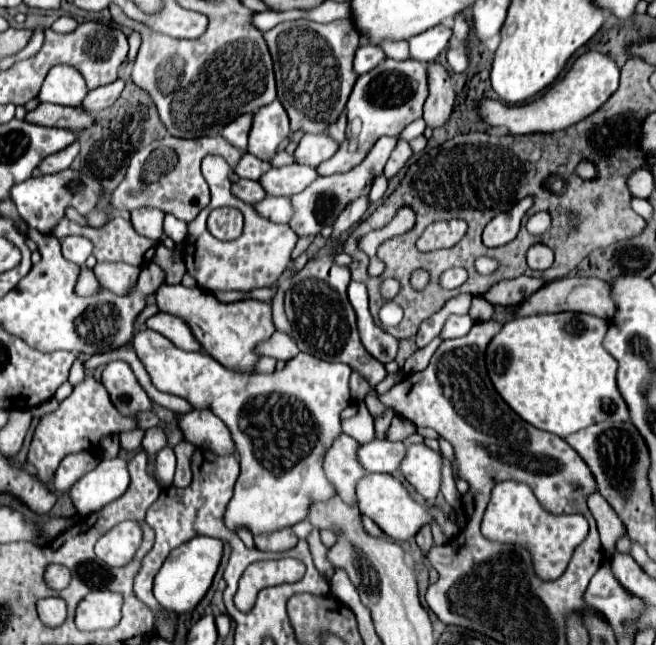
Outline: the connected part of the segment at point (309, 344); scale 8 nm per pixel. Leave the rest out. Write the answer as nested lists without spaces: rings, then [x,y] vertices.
[[[360,197],[354,203],[350,203],[344,209],[344,213],[340,213],[336,223],[332,225],[332,235],[328,237],[326,245],[306,263],[306,267],[300,273],[292,277],[290,287],[286,289],[284,307],[286,307],[288,321],[292,325],[290,335],[296,341],[300,351],[310,353],[322,361],[346,363],[352,367],[352,371],[358,371],[368,379],[368,383],[372,385],[372,391],[366,395],[366,407],[370,415],[376,419],[376,417],[382,417],[386,411],[386,407],[374,395],[374,387],[386,377],[386,369],[380,361],[374,361],[374,357],[366,353],[360,341],[358,327],[356,327],[356,313],[346,295],[346,287],[350,283],[350,269],[334,263],[334,255],[338,253],[336,249],[338,249],[340,235],[346,233],[350,227],[354,227],[362,219],[366,209],[368,209],[368,197]]]

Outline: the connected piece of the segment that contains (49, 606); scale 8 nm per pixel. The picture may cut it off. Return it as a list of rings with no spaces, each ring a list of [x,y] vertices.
[[[60,597],[40,599],[38,615],[46,625],[62,625],[66,621],[66,601],[62,601]]]

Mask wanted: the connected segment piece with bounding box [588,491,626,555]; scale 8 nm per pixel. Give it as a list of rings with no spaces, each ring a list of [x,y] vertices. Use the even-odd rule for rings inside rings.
[[[598,491],[588,495],[588,509],[590,509],[592,517],[598,523],[598,533],[600,533],[600,541],[602,541],[604,553],[612,555],[616,551],[616,547],[614,547],[616,539],[620,535],[624,535],[624,531],[626,531],[622,521],[618,519],[614,509],[608,505],[608,501]]]

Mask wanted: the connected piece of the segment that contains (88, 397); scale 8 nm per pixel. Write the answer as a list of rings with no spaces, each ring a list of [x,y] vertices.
[[[86,375],[74,387],[72,395],[60,403],[56,413],[50,413],[50,415],[40,419],[40,423],[36,425],[36,431],[34,431],[32,445],[30,445],[28,461],[36,467],[36,477],[42,483],[50,483],[56,467],[60,465],[60,461],[66,455],[78,453],[78,451],[98,453],[100,451],[98,443],[104,435],[132,431],[134,427],[136,427],[136,419],[134,417],[122,417],[116,411],[116,407],[110,403],[110,397],[108,397],[106,389],[100,385],[100,381],[96,381],[92,375]]]

